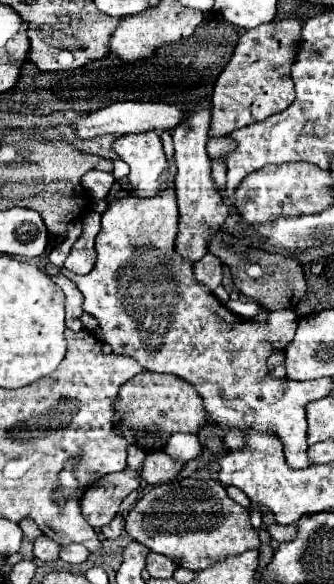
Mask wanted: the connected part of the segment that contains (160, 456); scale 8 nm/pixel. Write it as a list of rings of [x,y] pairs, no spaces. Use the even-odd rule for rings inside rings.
[[[150,450],[146,452],[140,474],[150,486],[154,486],[154,484],[164,484],[174,480],[182,472],[182,468],[184,464],[180,460],[174,460],[164,450]]]

